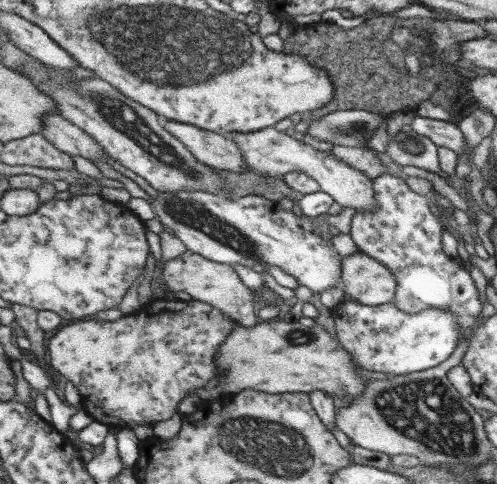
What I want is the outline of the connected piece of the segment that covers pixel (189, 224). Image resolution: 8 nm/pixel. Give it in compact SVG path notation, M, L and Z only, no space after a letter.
M183 190L180 194L156 192L149 206L165 230L171 230L186 250L202 258L219 264L241 264L258 273L268 267L279 268L315 294L341 285L342 258L330 240L319 237L313 217L297 216L261 195L231 200L201 190Z

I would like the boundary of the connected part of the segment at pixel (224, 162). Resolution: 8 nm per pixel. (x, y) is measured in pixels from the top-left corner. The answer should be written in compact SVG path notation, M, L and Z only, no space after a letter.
M162 120L163 128L185 145L199 162L211 168L245 172L245 159L237 145L224 135L197 128L191 124Z

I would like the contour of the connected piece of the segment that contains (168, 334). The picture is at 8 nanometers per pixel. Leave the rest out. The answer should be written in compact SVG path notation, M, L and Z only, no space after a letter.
M151 298L133 314L117 320L77 320L61 327L47 340L49 366L71 382L80 396L82 410L92 416L93 421L106 427L132 429L133 426L163 422L173 416L182 398L201 388L207 378L217 374L215 352L225 336L235 328L237 321L219 309L195 300L172 300Z

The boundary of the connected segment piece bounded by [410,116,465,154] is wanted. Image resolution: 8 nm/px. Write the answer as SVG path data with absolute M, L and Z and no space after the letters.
M415 116L410 124L411 131L425 135L437 147L449 148L455 154L461 154L465 150L465 139L455 124L449 121L431 120Z

